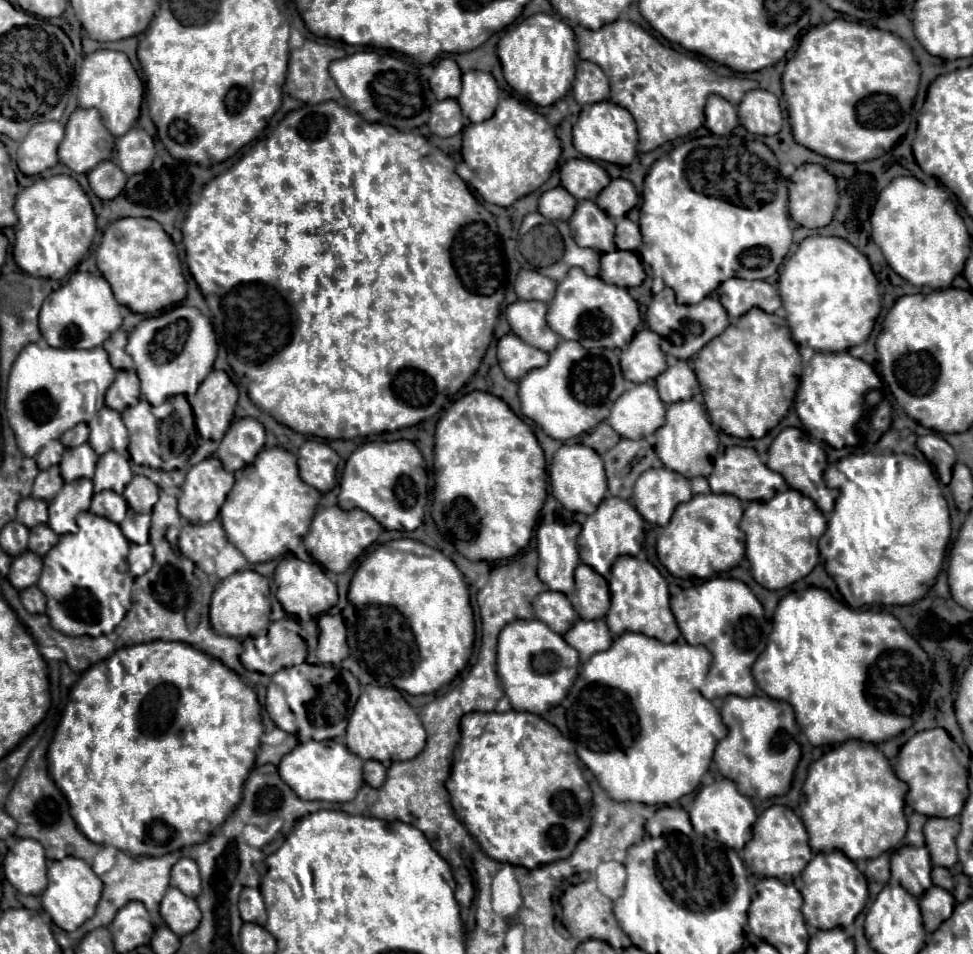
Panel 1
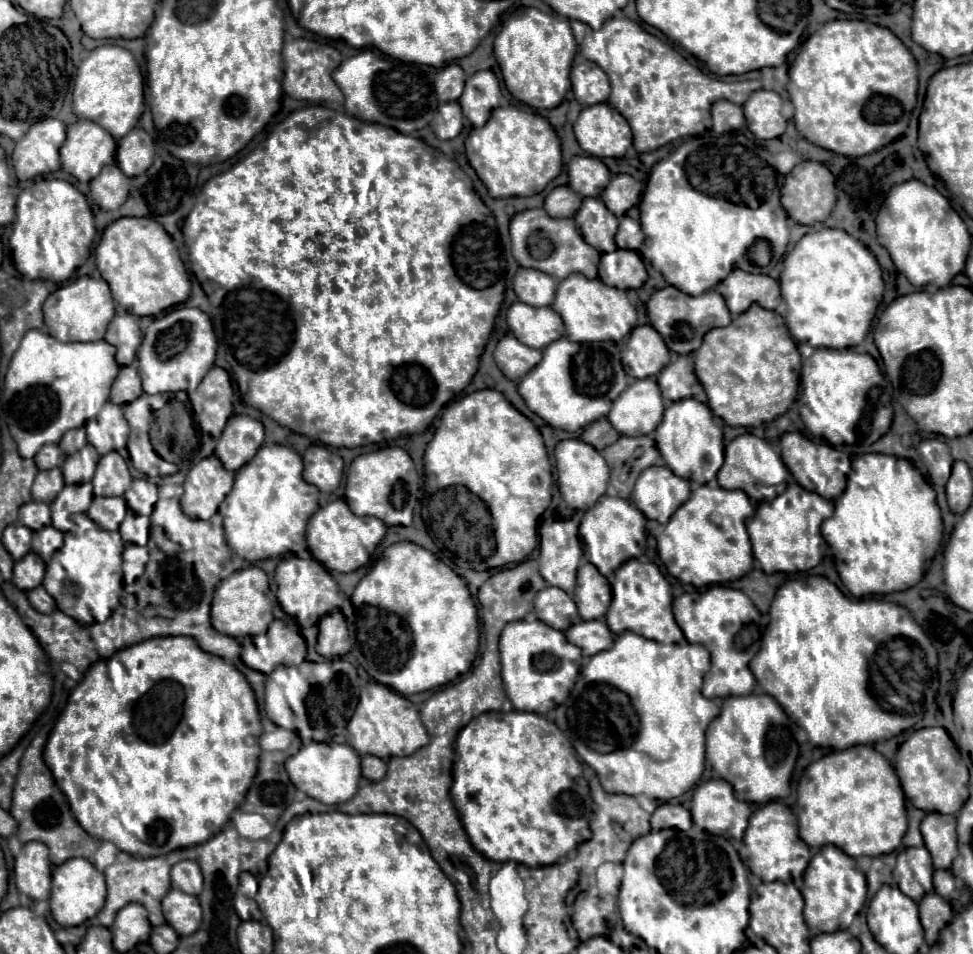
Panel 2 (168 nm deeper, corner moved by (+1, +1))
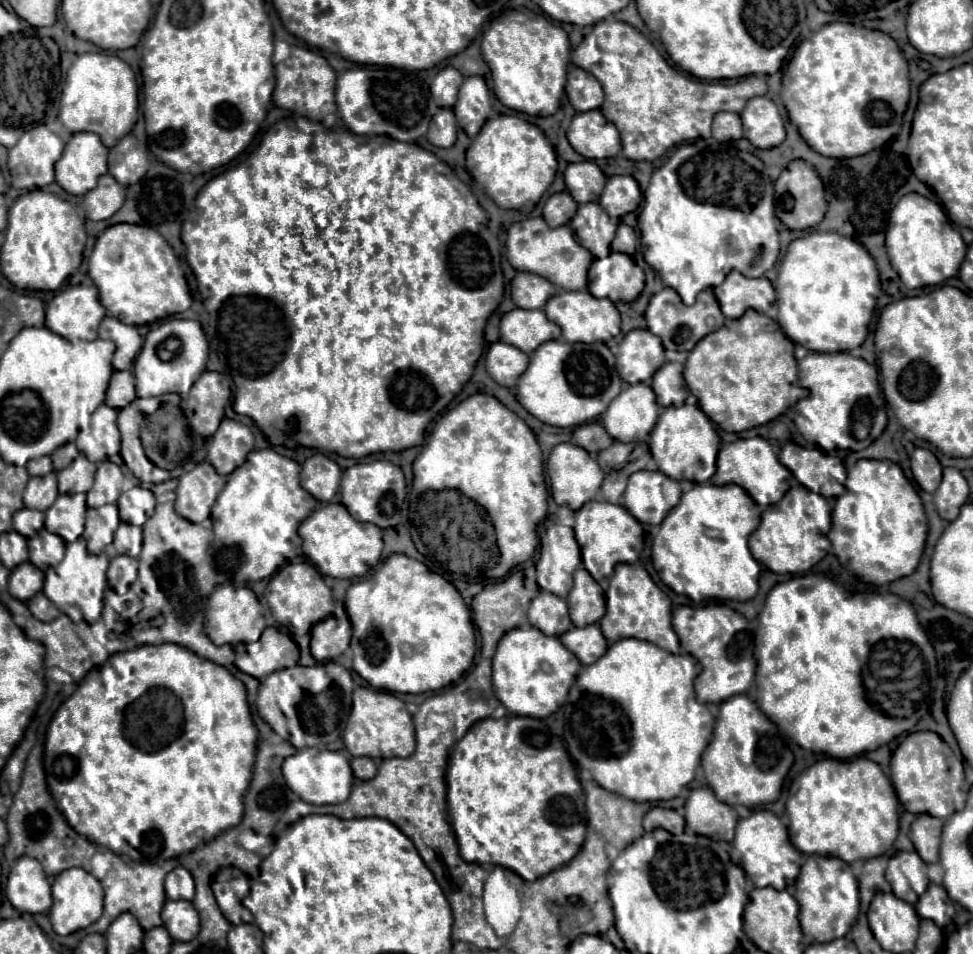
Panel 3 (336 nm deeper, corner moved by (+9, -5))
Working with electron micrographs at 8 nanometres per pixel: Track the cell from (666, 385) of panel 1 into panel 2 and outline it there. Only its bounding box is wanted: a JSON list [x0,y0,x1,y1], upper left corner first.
[658,355,698,401]

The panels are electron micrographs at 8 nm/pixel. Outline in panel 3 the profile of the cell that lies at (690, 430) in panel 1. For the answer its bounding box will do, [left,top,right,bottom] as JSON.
[650,405,720,483]

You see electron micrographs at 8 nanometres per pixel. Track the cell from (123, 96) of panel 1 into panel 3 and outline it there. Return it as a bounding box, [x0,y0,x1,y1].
[58,53,138,147]

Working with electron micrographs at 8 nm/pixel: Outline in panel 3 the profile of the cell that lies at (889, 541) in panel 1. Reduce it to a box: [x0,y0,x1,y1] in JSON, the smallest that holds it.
[828,459,926,587]

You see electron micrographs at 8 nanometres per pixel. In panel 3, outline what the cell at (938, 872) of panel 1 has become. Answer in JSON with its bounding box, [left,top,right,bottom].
[916,885,954,927]

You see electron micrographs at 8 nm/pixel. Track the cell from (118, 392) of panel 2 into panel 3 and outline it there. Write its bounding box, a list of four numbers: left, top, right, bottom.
[106,371,136,409]

